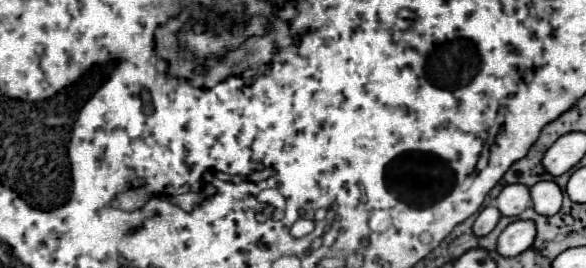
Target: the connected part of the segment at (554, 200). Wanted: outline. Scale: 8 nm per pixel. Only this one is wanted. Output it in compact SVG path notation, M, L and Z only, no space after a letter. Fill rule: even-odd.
M541 180L537 186L531 188L531 198L533 198L533 208L543 214L543 216L553 216L561 208L563 192L553 180Z

